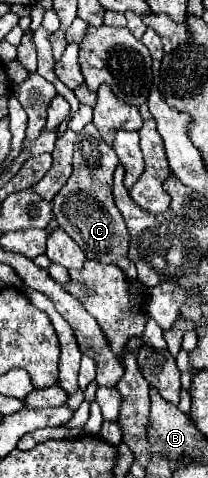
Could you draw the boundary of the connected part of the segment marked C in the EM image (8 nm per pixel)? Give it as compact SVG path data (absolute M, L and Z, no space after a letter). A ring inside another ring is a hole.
M87 124L77 134L77 150L73 154L73 174L69 176L67 184L59 190L59 194L53 198L53 216L57 220L57 226L63 228L79 244L79 248L85 252L89 260L115 264L127 274L127 278L133 280L137 276L137 270L133 262L127 258L129 234L111 194L113 170L117 164L119 164L117 154L97 134L95 124ZM77 192L87 192L89 196L75 196Z

